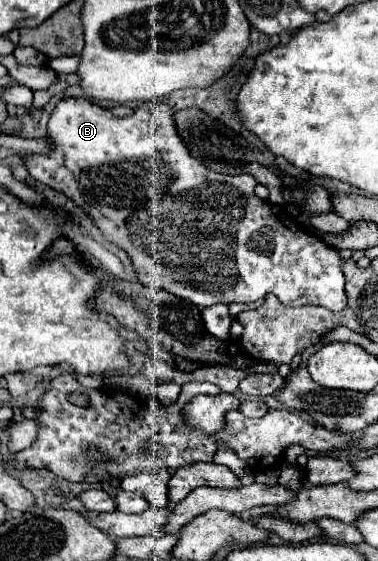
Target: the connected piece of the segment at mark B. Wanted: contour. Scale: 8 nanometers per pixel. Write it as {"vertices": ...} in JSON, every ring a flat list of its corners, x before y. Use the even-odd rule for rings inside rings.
{"vertices":[[65,98,62,99,51,117,49,117,49,123,47,123,47,141,51,143,53,147,53,153,51,155,27,155,23,157,25,159,25,165,27,165,27,171,29,175,35,179,35,181,41,181,45,185,49,185,51,189,55,191,61,191,65,193,75,205,79,205,91,219,93,219,93,225,103,233,105,241,117,245,119,249,123,249,131,263,133,263,133,269,139,277,139,281,147,287,153,287,153,289,165,289,173,295,179,295,181,299,187,299,189,303,195,303,199,309,205,309,205,307,211,307,215,303,251,303,251,301,257,301,257,299,263,299,267,293,273,293,283,305,307,305,307,303,313,303,313,305,323,305,331,311,341,311,345,309,347,305,347,295,345,295,345,277,343,277,343,271,341,271,341,263,343,259,339,257,339,253,331,247,327,247,321,239,315,239,315,235,309,235,307,229,303,227,287,227,285,219,291,217,287,213,285,207,281,205,275,205,275,203,269,203,269,201,263,201,259,197,255,197,253,193,253,177,251,175,221,175,221,173,215,173,211,171,209,167,205,167,203,163,199,163,195,157,189,155,187,147,183,145,183,141,179,139,177,131,175,131,175,121,173,121,173,109,165,103,145,103,141,107,135,109,133,115,129,117,115,117,109,109,97,105,86,98],[63,153,63,165,65,169,73,175,73,183,65,183,65,175,45,175,45,173,53,173,53,171,45,171,45,159,47,157,61,157],[149,233,153,235,155,233,155,241,149,243]]}

